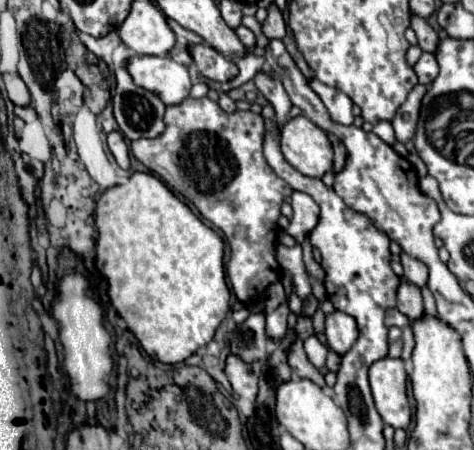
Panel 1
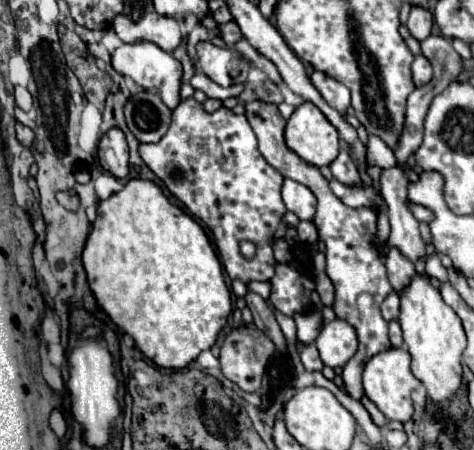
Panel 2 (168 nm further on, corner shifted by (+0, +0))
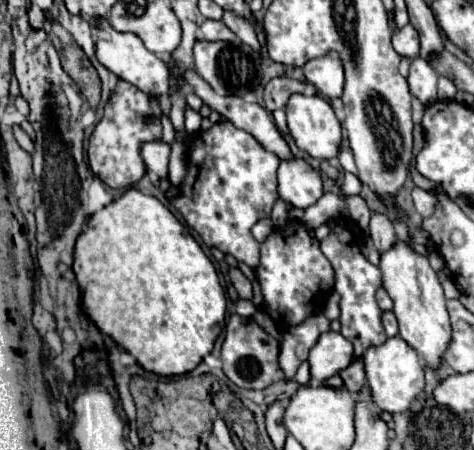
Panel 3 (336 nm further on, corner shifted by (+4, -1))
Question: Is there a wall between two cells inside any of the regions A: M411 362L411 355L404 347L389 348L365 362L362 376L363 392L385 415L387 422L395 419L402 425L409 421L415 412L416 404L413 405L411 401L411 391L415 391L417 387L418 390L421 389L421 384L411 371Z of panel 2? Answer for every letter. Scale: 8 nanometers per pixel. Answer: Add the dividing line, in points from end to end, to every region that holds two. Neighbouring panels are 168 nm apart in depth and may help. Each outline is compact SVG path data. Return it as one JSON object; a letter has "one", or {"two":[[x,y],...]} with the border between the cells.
{"A":"one"}

